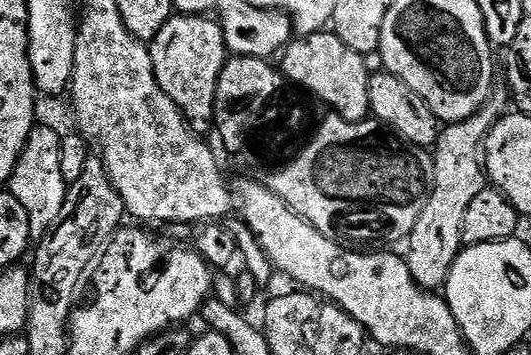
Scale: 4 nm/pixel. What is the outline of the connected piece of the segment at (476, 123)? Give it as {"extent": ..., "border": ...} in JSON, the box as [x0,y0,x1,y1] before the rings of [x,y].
{"extent":[405,91,509,290],"border":[[[492,91],[490,98],[469,118],[446,125],[435,143],[435,186],[425,202],[425,210],[421,210],[421,218],[417,218],[417,226],[413,226],[411,235],[405,240],[405,259],[409,274],[413,274],[415,281],[425,289],[439,290],[446,285],[453,270],[453,262],[464,247],[461,226],[465,226],[465,210],[469,210],[477,194],[489,187],[483,166],[483,144],[487,141],[489,130],[493,130],[493,126],[509,108],[508,93],[499,91]]]}

